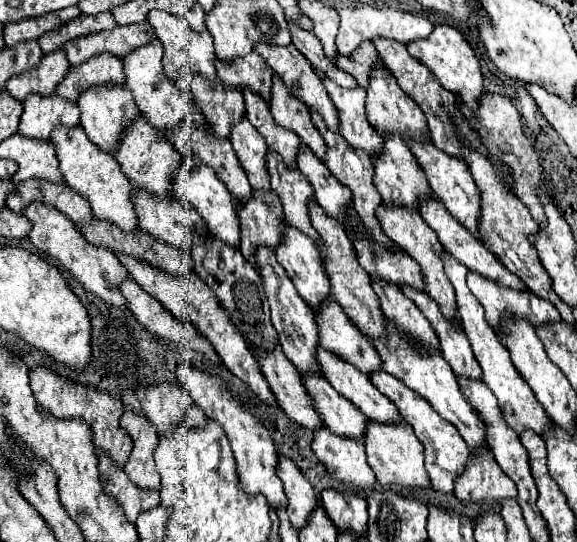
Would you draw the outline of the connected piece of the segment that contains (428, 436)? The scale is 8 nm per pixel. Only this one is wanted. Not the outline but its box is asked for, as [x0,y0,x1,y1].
[369,370,469,494]

